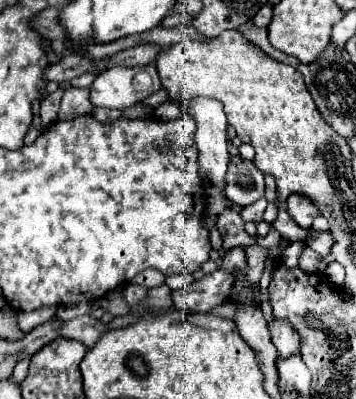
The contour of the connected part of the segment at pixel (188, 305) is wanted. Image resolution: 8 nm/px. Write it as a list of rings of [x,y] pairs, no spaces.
[[[215,269],[209,275],[203,275],[199,281],[185,285],[179,291],[173,291],[173,301],[179,309],[187,311],[211,311],[223,305],[233,291],[233,277],[223,269]]]

